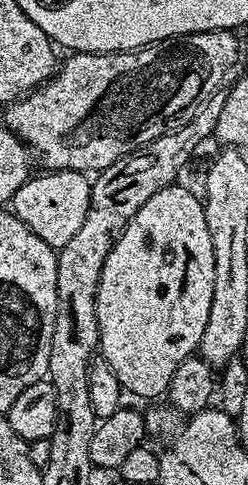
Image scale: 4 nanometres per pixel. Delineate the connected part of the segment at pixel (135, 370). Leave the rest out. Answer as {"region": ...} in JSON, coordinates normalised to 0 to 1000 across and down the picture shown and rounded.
{"region":[[[694,381],[649,390],[649,398],[617,398],[569,431],[520,456],[520,464],[488,480],[488,489],[456,505],[440,530],[423,538],[423,555],[407,555],[407,579],[391,596],[391,662],[399,664],[399,724],[423,746],[472,769],[472,786],[500,808],[565,814],[577,823],[625,823],[669,816],[681,786],[698,786],[698,769],[714,769],[714,753],[730,744],[774,738],[798,726],[810,687],[827,687],[827,670],[843,662],[843,645],[859,629],[859,489],[843,489],[843,464],[827,456],[823,412],[802,410],[770,394],[726,381]]]}

